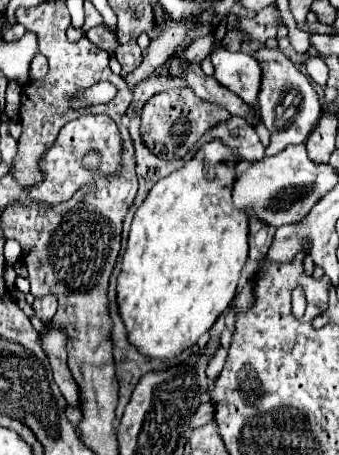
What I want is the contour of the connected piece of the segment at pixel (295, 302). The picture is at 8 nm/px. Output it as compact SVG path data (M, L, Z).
M293 291L292 293L292 313L295 317L301 318L306 309L306 298L304 292Z

